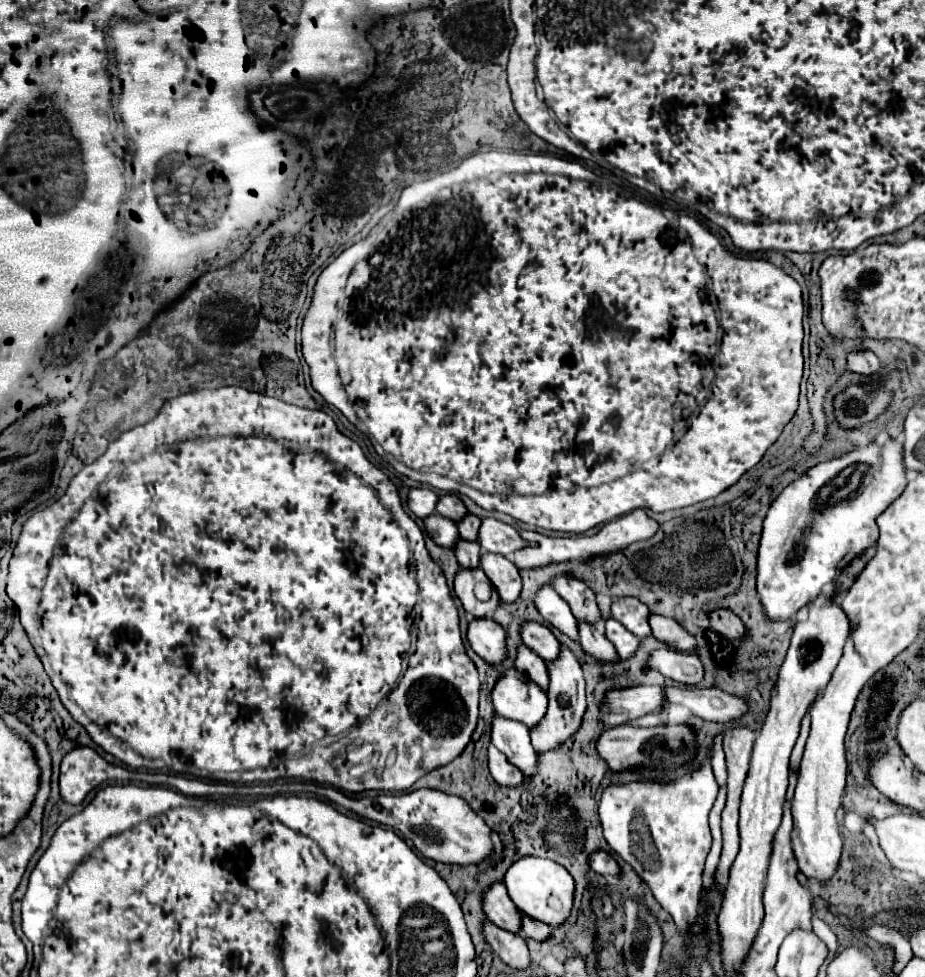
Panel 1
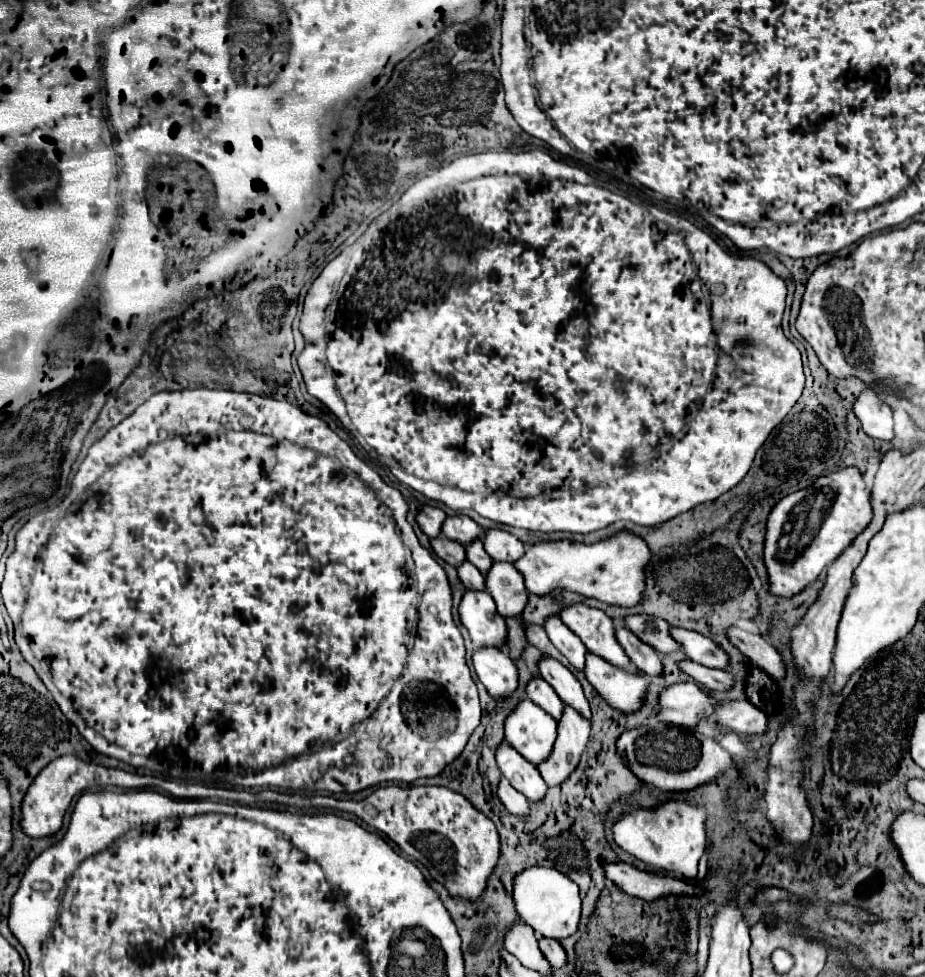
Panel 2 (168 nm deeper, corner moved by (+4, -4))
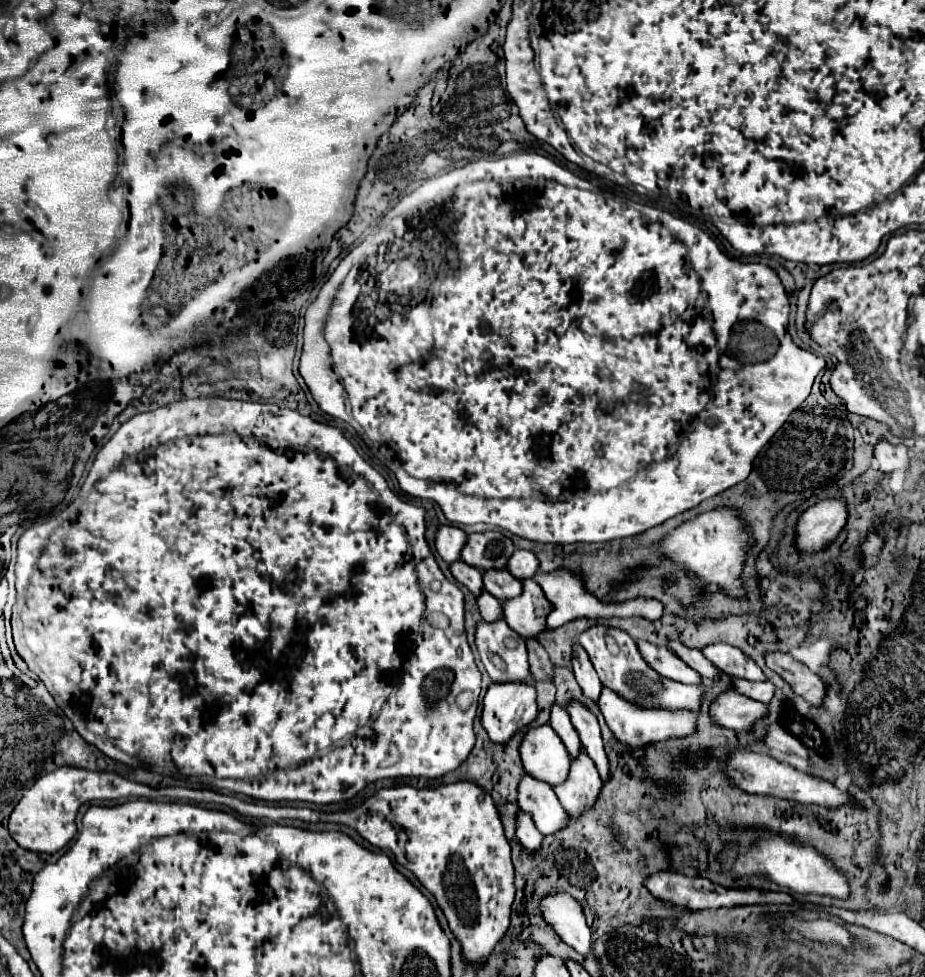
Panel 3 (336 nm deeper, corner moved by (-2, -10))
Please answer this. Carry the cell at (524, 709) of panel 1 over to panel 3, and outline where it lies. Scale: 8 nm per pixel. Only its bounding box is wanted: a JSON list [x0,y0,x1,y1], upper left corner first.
[520,726,570,788]

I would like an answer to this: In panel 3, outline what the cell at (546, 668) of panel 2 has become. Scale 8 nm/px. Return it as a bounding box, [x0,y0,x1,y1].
[568,702,610,782]

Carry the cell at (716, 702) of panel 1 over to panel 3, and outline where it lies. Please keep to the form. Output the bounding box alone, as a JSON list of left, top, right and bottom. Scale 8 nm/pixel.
[766,724,810,760]

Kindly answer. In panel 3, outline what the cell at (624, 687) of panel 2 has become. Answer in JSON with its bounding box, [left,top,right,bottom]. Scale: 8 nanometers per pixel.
[598,688,696,762]

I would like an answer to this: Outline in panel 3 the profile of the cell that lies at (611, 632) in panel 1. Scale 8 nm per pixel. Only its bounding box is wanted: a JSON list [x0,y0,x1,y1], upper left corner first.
[638,642,702,684]

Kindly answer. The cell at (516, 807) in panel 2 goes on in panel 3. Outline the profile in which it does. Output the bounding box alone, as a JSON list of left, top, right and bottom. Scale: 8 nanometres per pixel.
[516,812,544,856]

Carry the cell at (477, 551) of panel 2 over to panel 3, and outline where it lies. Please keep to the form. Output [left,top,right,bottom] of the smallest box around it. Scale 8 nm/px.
[484,570,522,602]

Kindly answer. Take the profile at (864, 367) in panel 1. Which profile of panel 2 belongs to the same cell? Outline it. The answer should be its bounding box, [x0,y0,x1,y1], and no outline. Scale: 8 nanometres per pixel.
[854,388,894,440]

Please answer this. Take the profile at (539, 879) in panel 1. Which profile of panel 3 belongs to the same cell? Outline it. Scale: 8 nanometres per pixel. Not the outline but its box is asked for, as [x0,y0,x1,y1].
[540,894,592,958]

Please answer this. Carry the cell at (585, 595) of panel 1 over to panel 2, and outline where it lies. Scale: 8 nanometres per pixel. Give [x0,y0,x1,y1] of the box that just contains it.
[560,604,636,672]

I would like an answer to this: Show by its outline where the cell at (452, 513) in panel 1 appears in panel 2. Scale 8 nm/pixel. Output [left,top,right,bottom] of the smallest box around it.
[442,514,484,544]

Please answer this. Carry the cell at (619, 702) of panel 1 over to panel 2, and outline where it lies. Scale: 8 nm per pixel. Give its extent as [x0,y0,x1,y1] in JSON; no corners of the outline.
[654,682,712,726]

